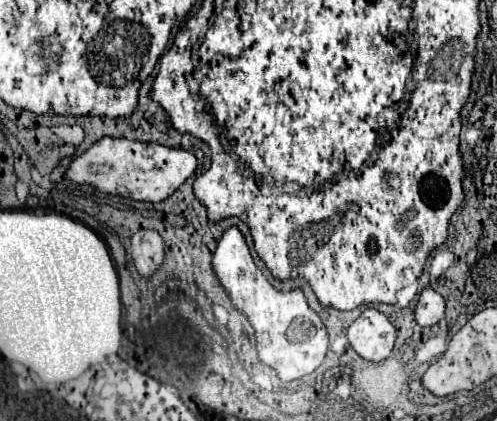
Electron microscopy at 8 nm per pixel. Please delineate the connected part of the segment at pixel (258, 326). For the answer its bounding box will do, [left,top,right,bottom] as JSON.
[212,225,328,381]

